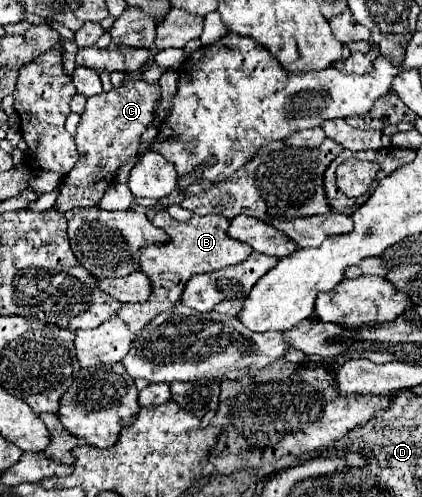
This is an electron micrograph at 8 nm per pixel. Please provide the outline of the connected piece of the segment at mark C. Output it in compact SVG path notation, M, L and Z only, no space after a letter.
M130 81L118 89L112 89L110 93L100 93L88 99L74 137L80 159L68 173L56 201L60 213L66 213L74 207L98 205L106 187L114 181L118 167L138 153L140 135L154 121L154 109L160 95L162 91L158 83L152 85L146 81Z

